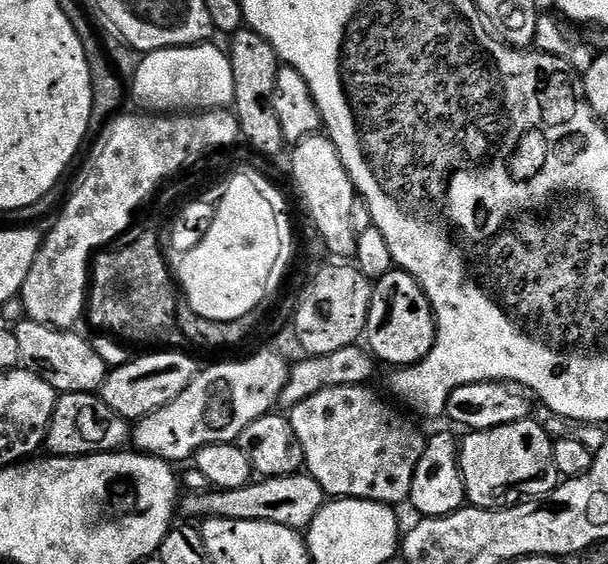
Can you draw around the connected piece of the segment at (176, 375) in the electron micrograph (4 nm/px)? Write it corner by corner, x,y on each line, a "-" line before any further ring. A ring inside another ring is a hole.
156,349
152,355
139,355
121,367
113,367
104,379
104,384
100,386
99,397
114,409
124,419
129,421
139,421
145,419
150,413
170,405
190,381
198,374
198,366
185,352
180,349

